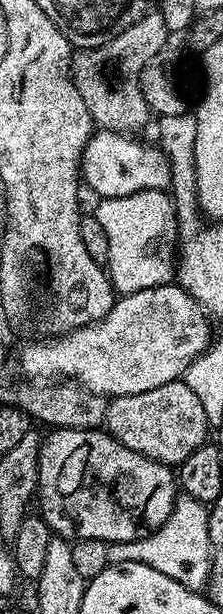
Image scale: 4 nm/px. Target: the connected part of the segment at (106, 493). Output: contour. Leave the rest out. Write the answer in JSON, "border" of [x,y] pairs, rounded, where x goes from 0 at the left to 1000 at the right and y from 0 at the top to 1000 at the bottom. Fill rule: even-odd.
{"border":[[[300,695],[287,699],[238,699],[197,710],[184,725],[184,743],[175,744],[175,819],[184,813],[179,837],[193,840],[202,853],[242,873],[305,879],[350,878],[439,878],[466,884],[583,884],[610,878],[641,878],[655,871],[704,865],[749,849],[749,842],[767,842],[776,824],[789,822],[803,811],[803,780],[785,772],[780,762],[749,754],[700,754],[691,748],[668,748],[655,741],[605,738],[587,731],[570,731],[538,718],[507,713],[502,708],[453,699],[404,699],[390,702],[354,702],[341,695]]]}

